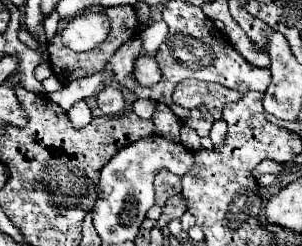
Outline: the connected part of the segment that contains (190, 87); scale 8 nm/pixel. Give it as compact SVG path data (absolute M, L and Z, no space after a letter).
M185 79L175 87L173 101L181 107L207 107L207 111L221 119L221 111L225 103L239 101L241 93L235 89L225 89L217 83L203 82L197 79Z

